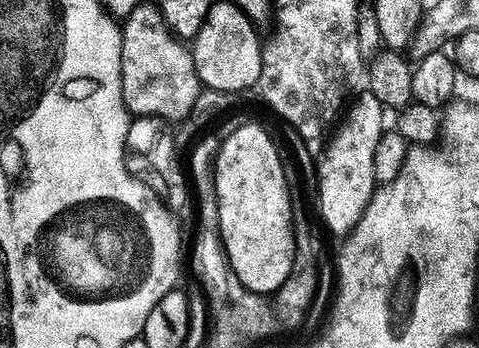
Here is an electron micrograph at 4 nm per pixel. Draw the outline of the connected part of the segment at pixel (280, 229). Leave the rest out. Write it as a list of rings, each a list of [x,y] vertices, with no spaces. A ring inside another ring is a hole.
[[[254,122],[231,134],[218,151],[215,175],[220,237],[234,274],[251,292],[277,292],[294,262],[293,208],[284,166],[271,134]]]

